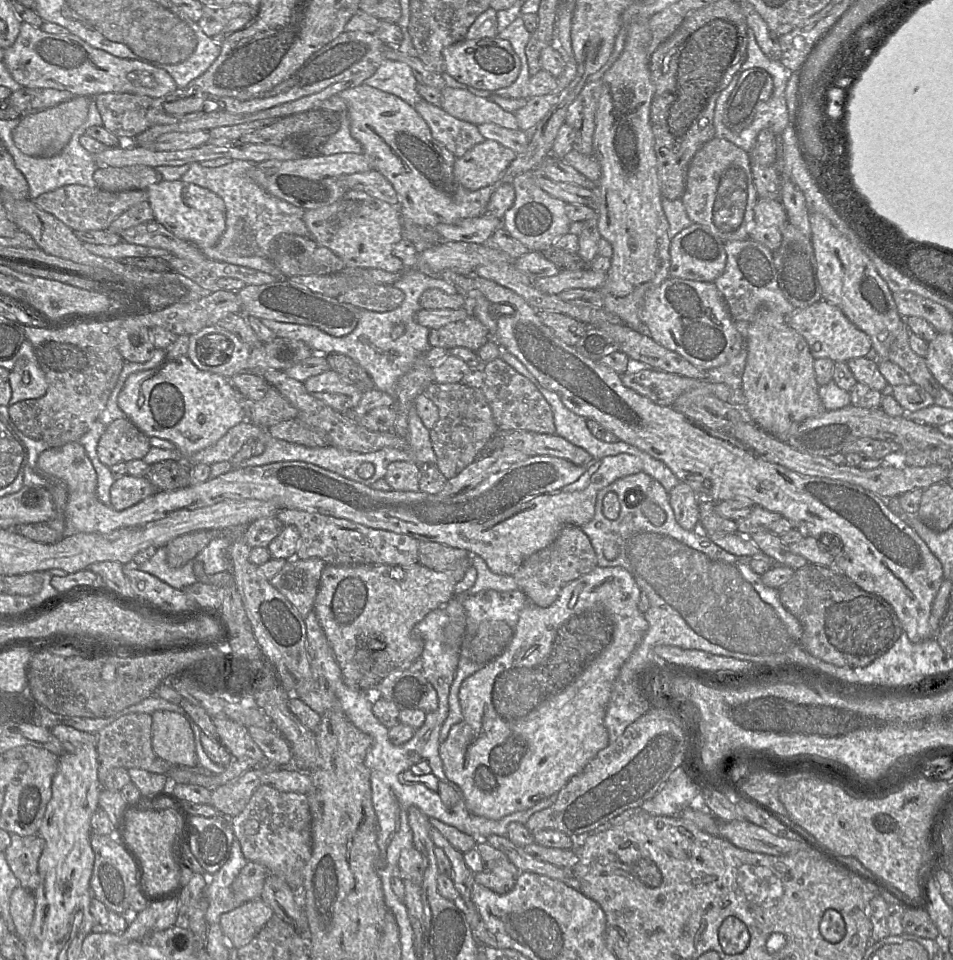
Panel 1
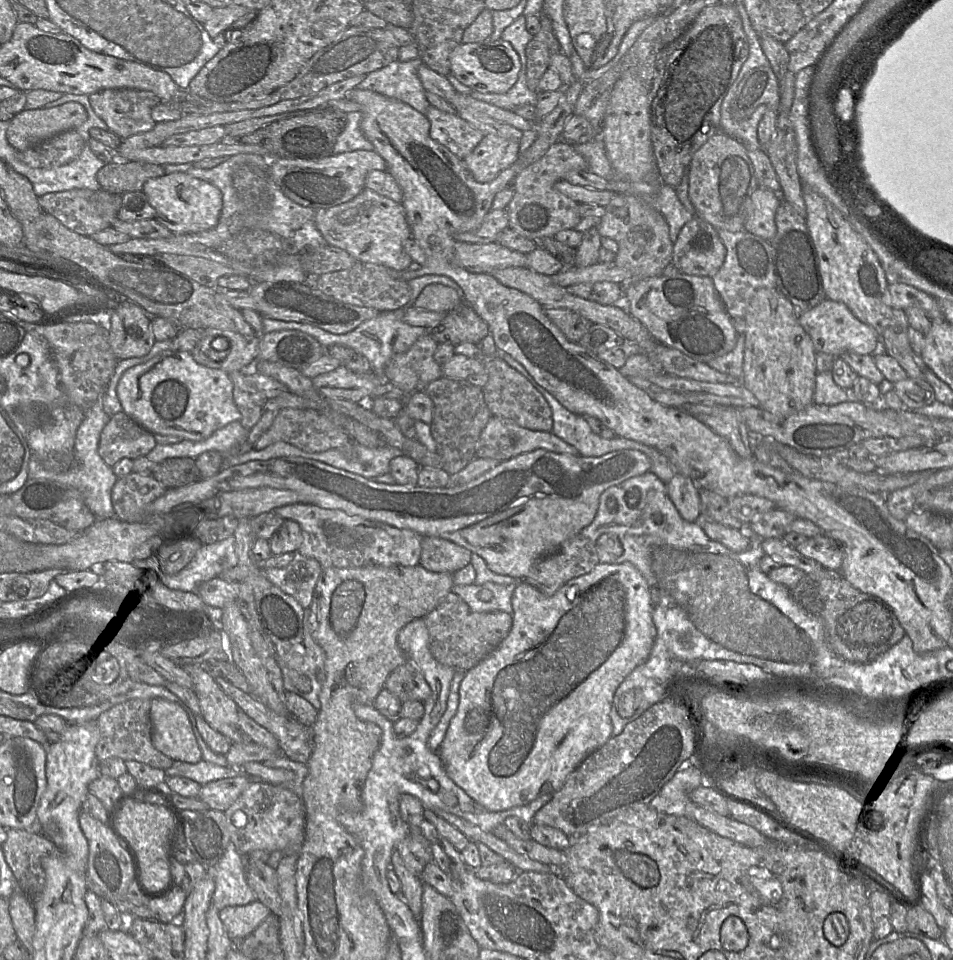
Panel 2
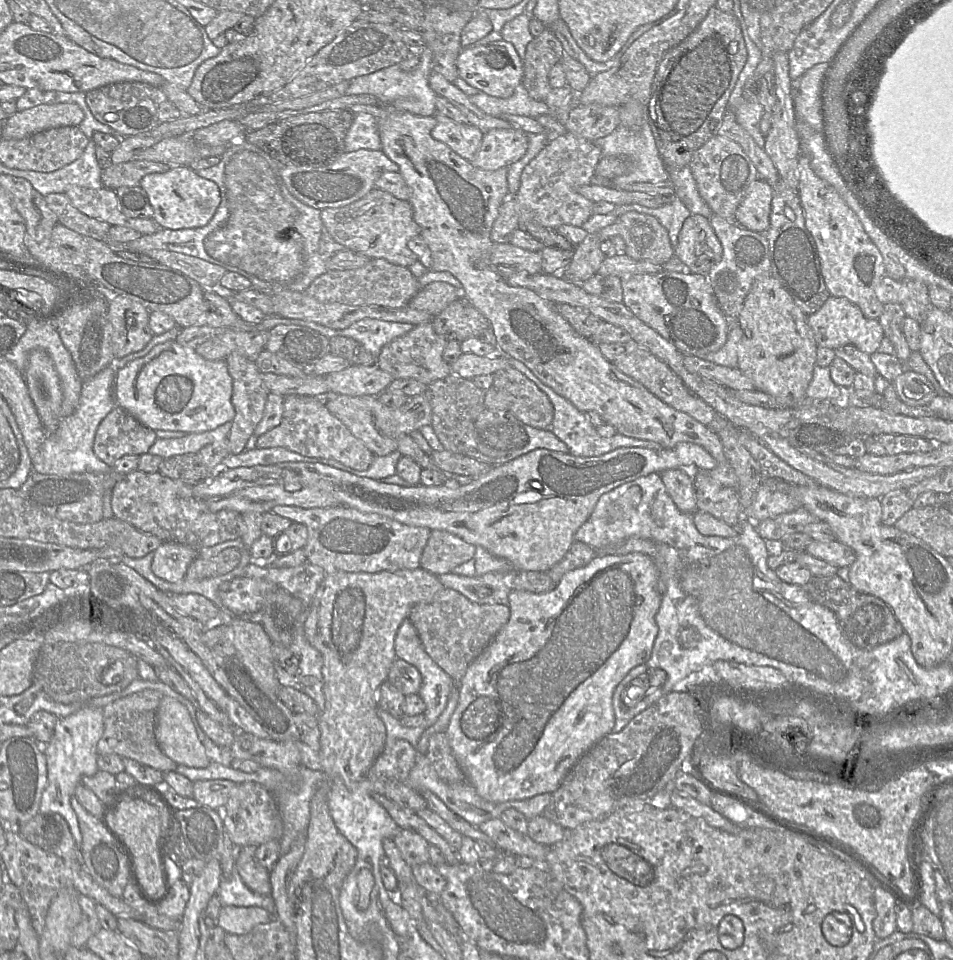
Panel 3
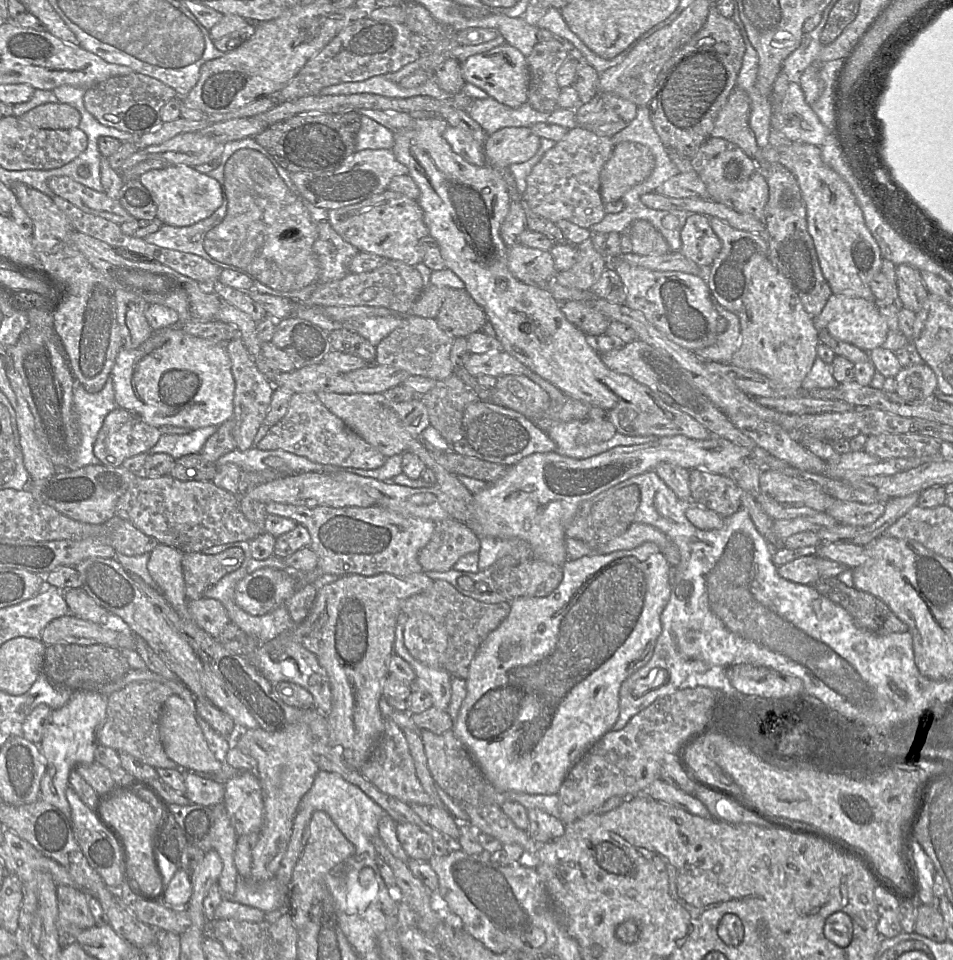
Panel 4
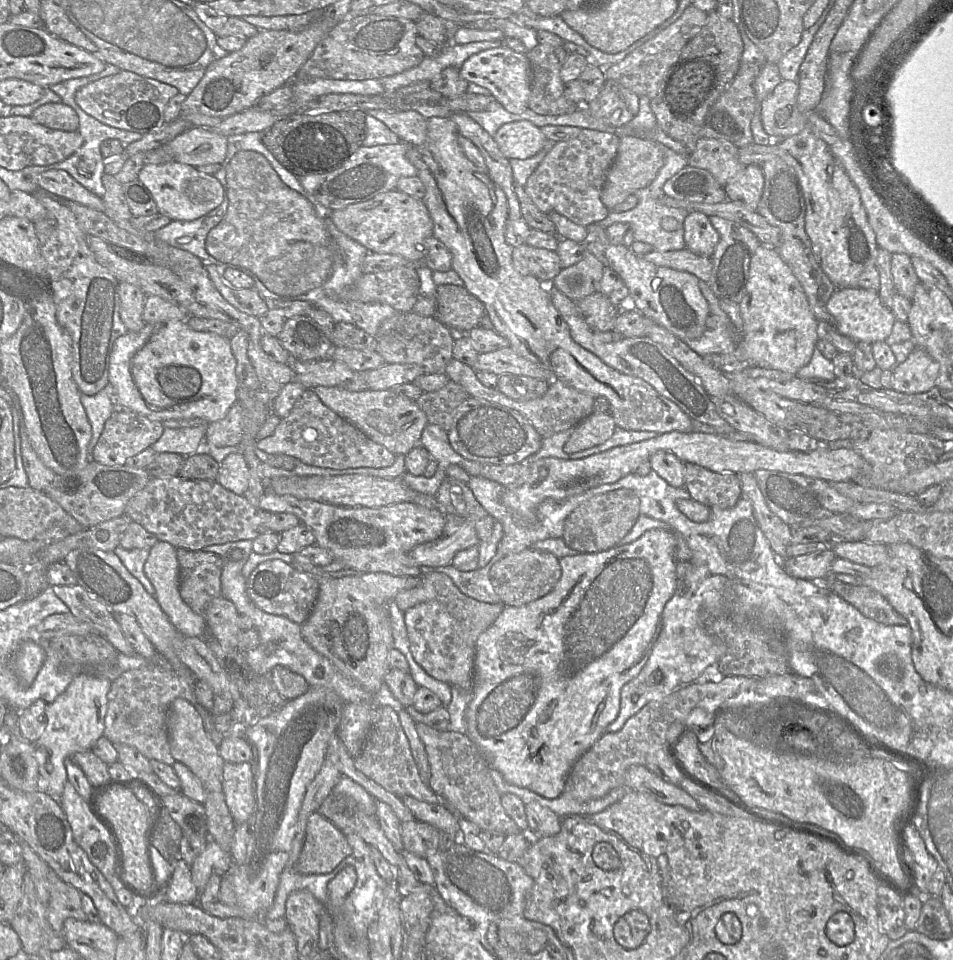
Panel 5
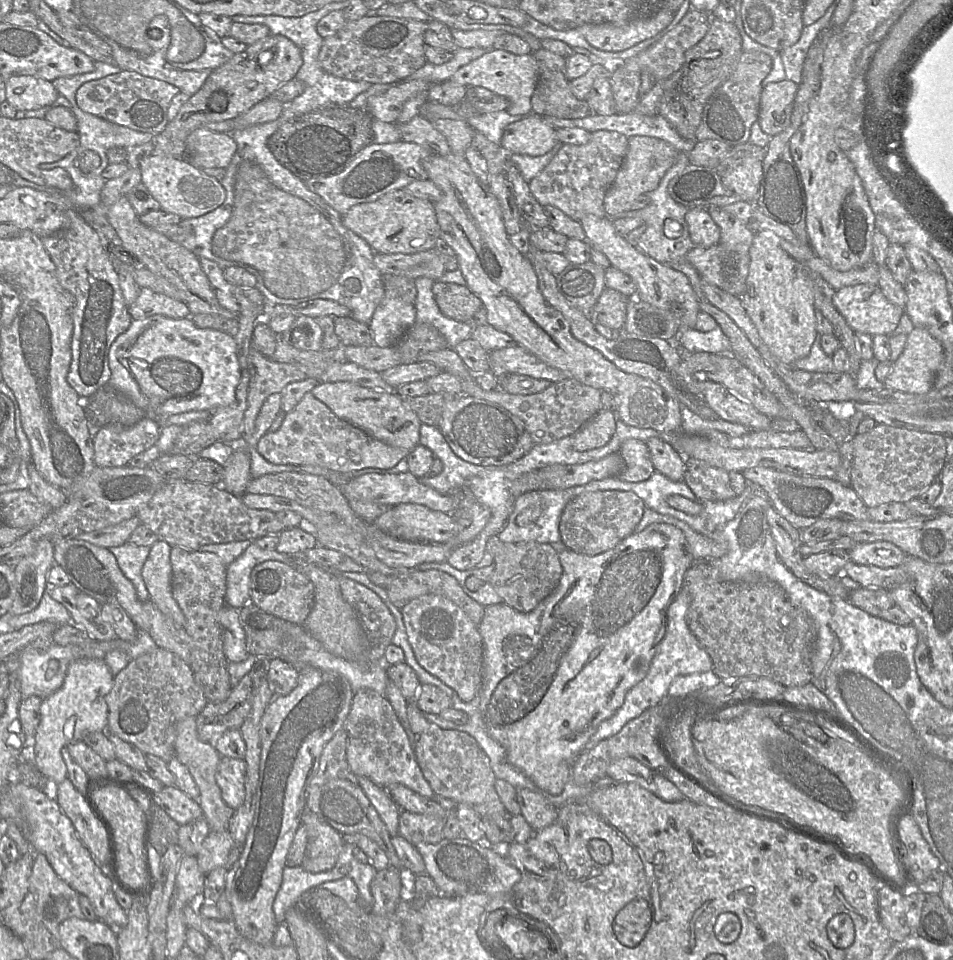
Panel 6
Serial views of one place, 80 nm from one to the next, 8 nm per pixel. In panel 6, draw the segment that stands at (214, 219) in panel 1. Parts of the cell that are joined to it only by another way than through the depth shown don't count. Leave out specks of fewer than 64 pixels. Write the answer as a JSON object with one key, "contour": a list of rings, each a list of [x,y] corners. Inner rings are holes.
{"contour":[[[152,154],[140,164],[141,182],[160,203],[163,211],[173,213],[182,219],[195,218],[213,211],[225,200],[222,184],[207,175],[203,169],[193,165],[186,157],[173,158]]]}

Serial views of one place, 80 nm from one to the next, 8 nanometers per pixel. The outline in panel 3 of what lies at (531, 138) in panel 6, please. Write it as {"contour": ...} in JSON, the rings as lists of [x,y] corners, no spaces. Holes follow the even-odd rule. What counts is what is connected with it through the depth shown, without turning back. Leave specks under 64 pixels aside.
{"contour":[[[519,128],[492,129],[484,133],[472,161],[483,170],[507,168],[520,160],[528,148],[527,134]]]}

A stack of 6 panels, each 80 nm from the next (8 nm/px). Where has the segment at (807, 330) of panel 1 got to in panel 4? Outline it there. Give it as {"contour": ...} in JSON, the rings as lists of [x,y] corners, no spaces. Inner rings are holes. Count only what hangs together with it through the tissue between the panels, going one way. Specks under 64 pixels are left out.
{"contour":[[[833,293],[821,313],[813,319],[818,332],[827,330],[833,337],[853,344],[866,352],[882,346],[889,331],[887,321],[880,313],[876,301],[841,294]]]}

